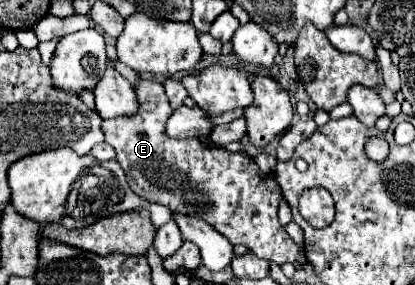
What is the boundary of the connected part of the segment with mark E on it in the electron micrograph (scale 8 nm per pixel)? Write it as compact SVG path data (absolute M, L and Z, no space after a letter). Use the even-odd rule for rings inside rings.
M140 78L138 84L134 84L134 92L138 96L140 110L130 116L116 116L102 124L102 132L106 136L106 142L116 150L116 160L122 166L130 190L144 198L146 202L156 202L172 210L172 214L180 216L194 216L202 218L210 226L214 226L216 232L220 232L224 238L230 240L230 244L246 246L252 254L258 258L266 258L274 264L292 262L298 266L298 256L302 254L302 246L294 244L290 236L286 234L284 226L278 220L278 204L280 204L280 188L276 186L276 180L272 174L264 174L254 158L246 154L232 154L222 148L206 148L200 140L176 140L166 134L166 122L172 116L172 106L168 102L168 96L164 94L164 86L156 80L144 80Z

